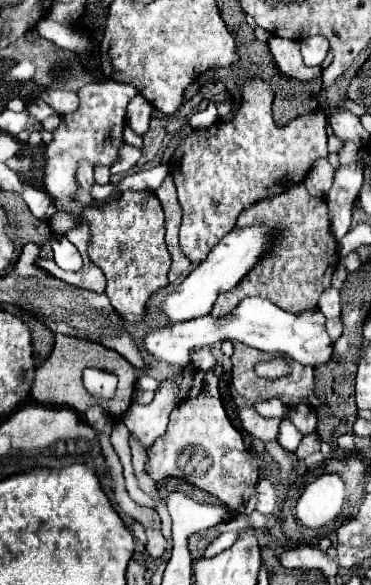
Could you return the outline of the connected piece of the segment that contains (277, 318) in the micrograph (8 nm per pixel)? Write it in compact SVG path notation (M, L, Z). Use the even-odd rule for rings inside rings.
M263 298L241 300L239 306L235 308L235 312L221 320L217 320L213 316L201 316L201 318L193 318L189 322L147 330L143 344L145 344L145 350L155 360L187 368L189 354L195 348L199 348L203 344L209 346L209 344L223 342L223 340L239 340L239 342L243 342L251 348L257 348L261 352L281 354L281 356L287 356L287 358L303 364L303 366L313 366L313 368L329 362L331 354L333 354L333 342L327 334L323 312L313 308L313 310L305 310L299 314L291 314Z

